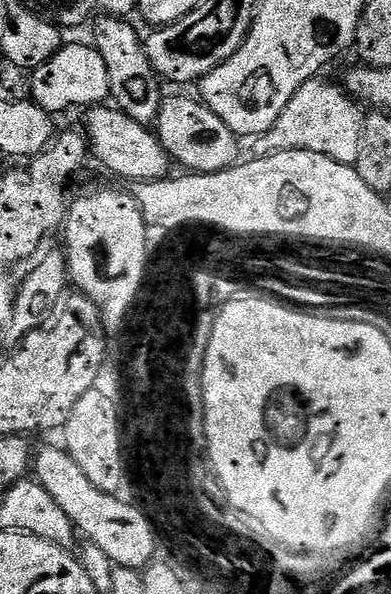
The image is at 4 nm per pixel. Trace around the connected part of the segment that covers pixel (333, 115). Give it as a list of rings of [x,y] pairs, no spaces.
[[[315,79],[298,88],[296,95],[288,99],[288,107],[280,111],[280,119],[272,123],[269,131],[253,138],[254,157],[267,157],[284,151],[312,151],[336,163],[354,166],[356,155],[360,155],[363,106],[341,84],[333,85],[322,80]]]

